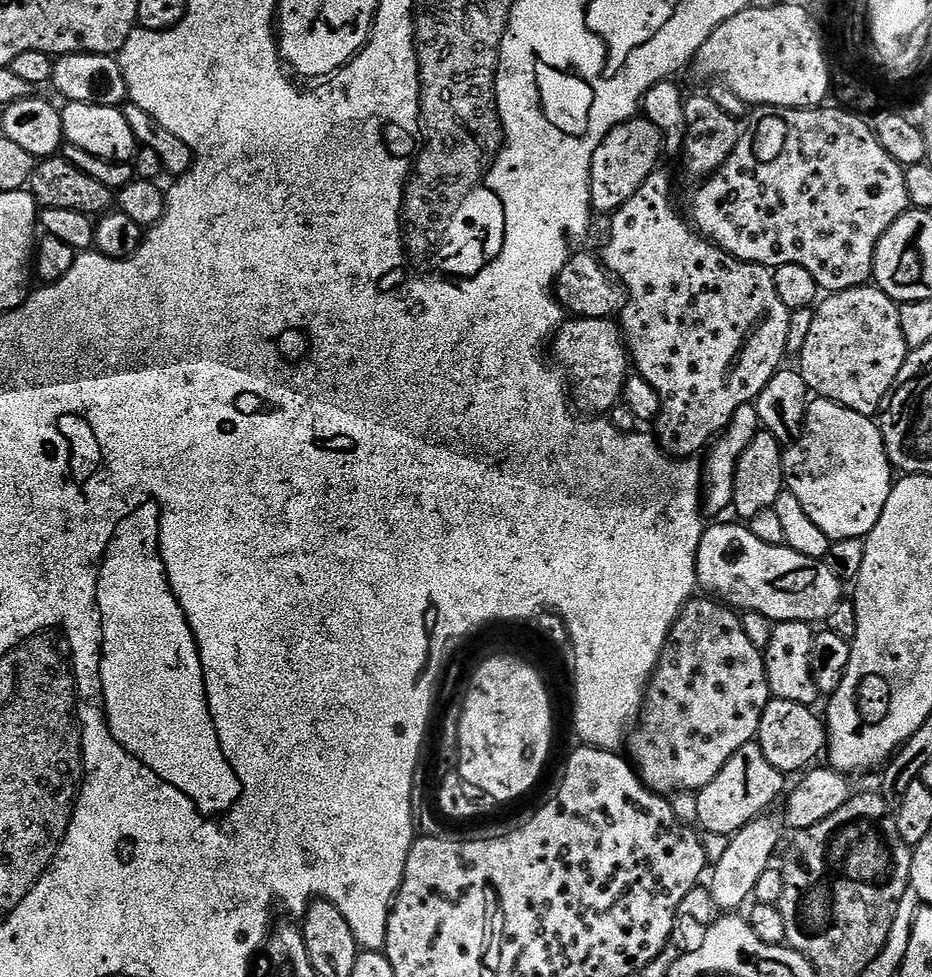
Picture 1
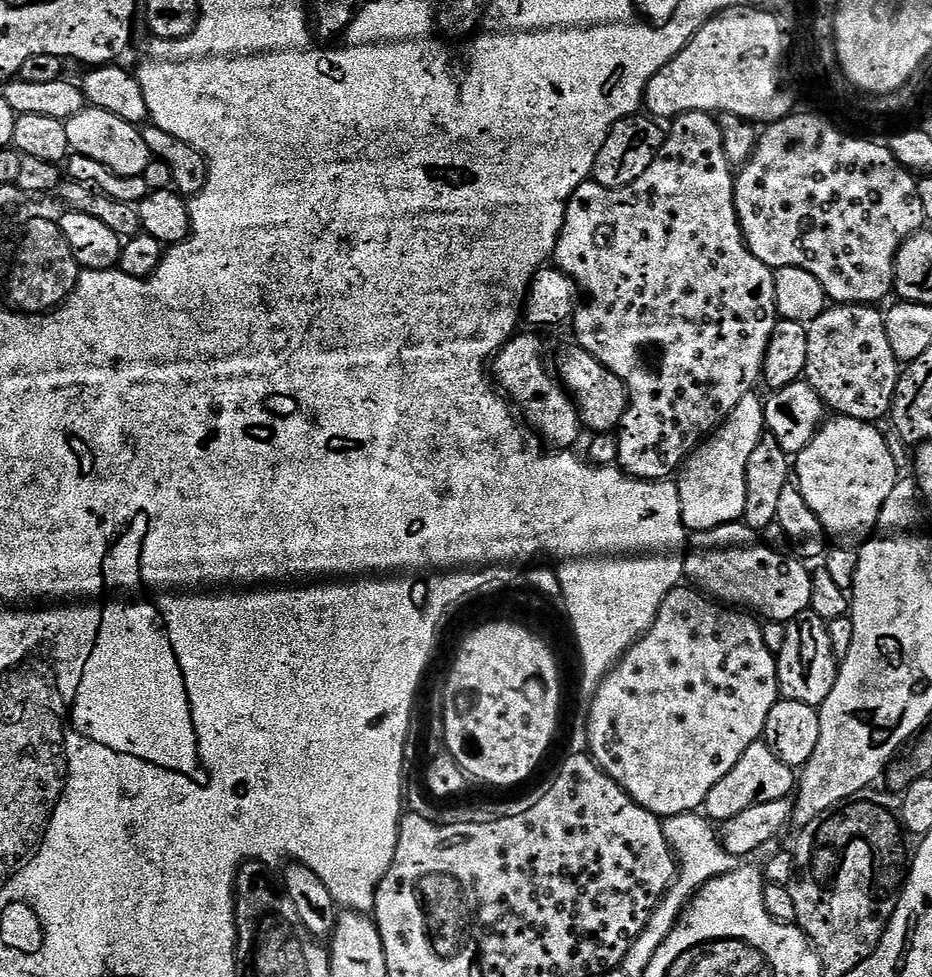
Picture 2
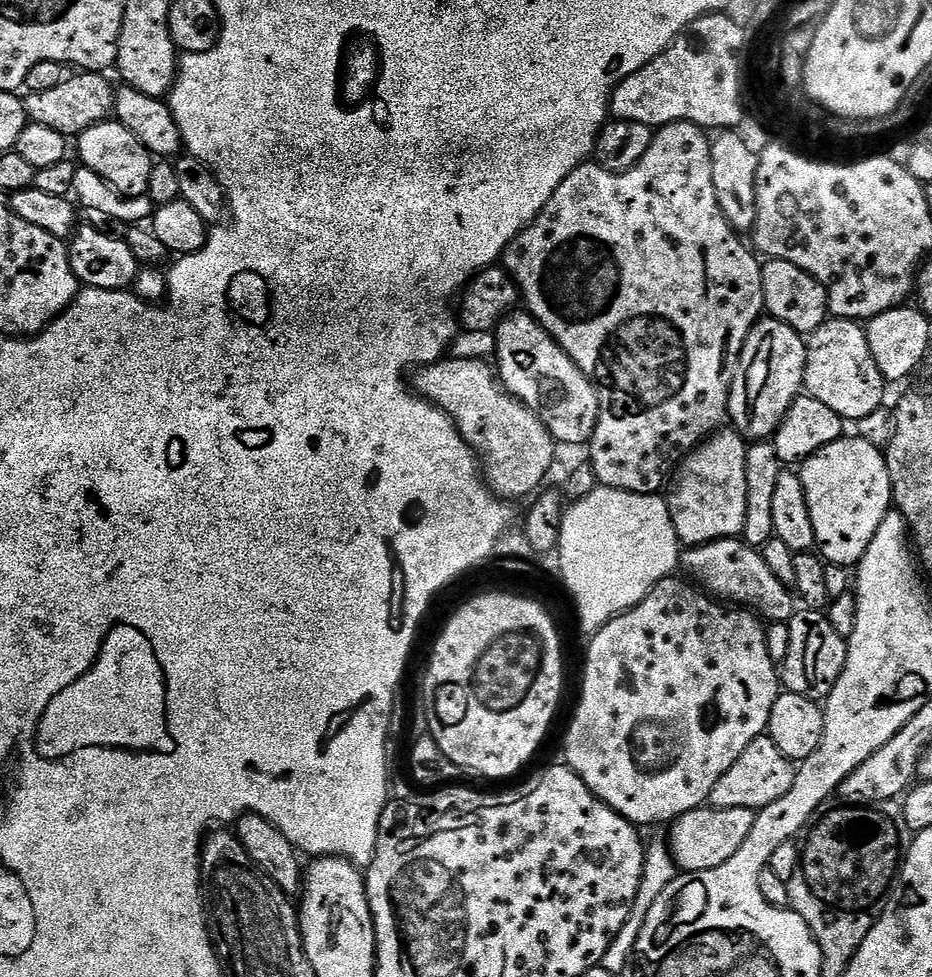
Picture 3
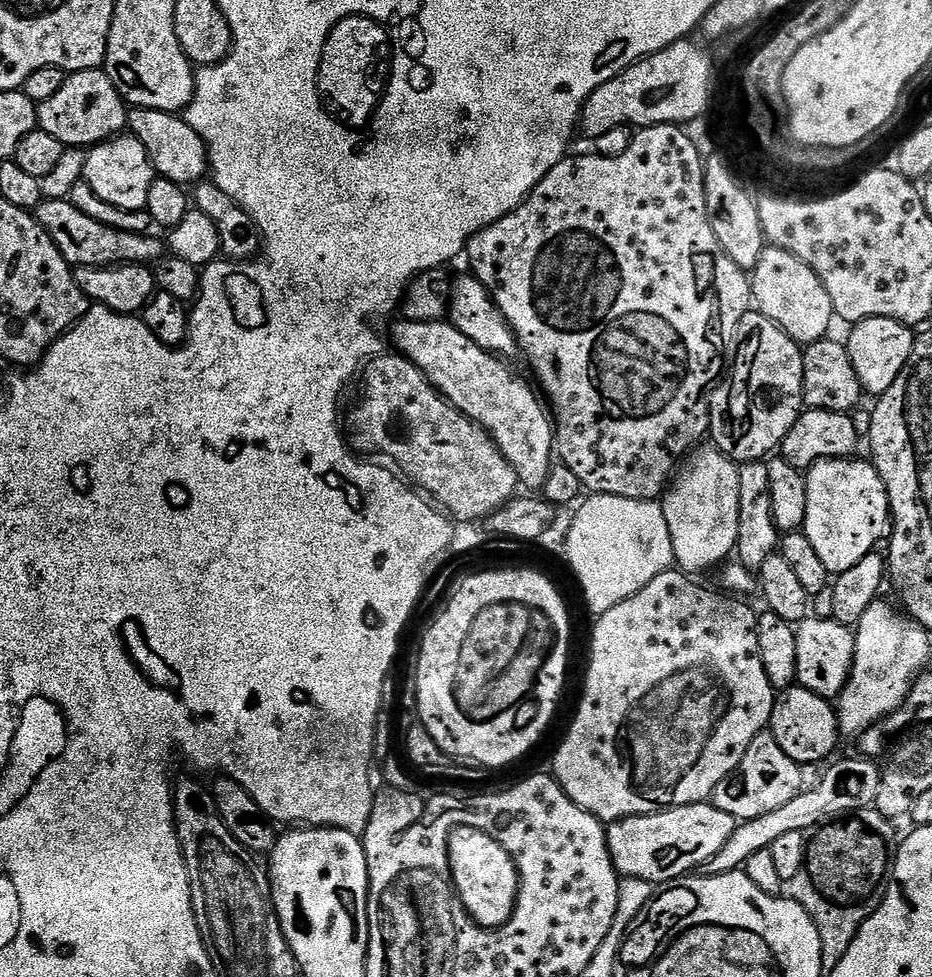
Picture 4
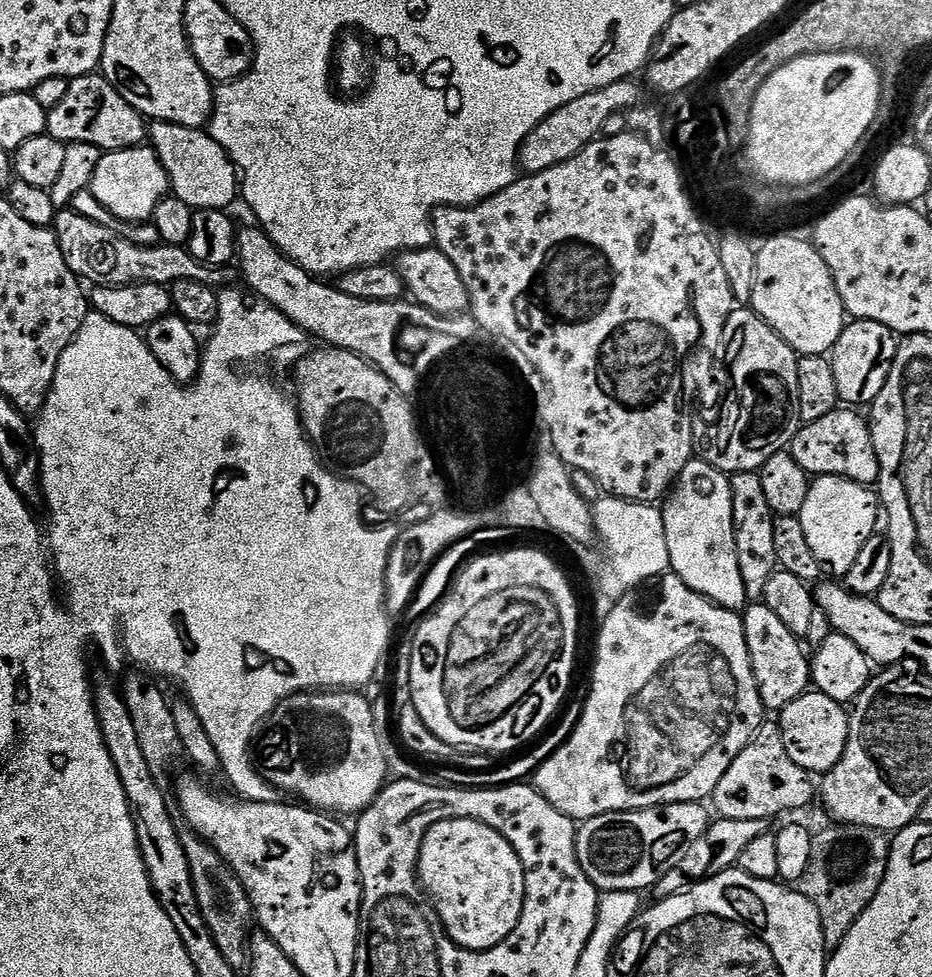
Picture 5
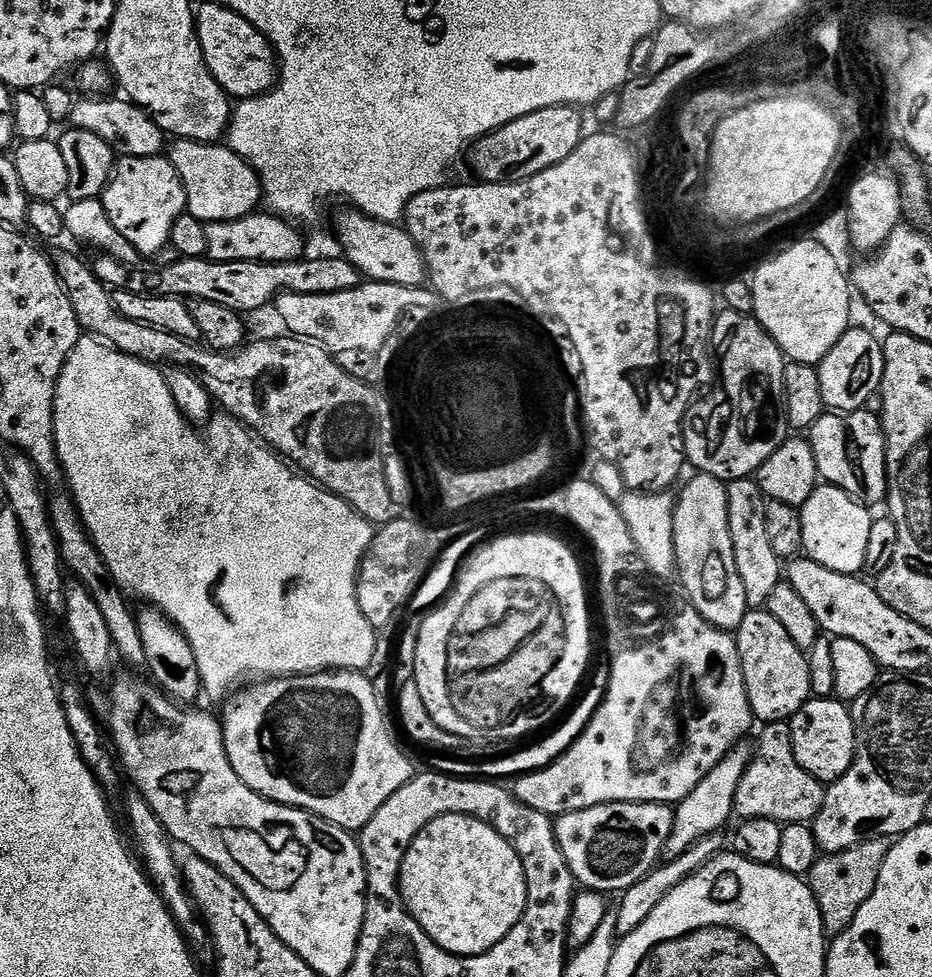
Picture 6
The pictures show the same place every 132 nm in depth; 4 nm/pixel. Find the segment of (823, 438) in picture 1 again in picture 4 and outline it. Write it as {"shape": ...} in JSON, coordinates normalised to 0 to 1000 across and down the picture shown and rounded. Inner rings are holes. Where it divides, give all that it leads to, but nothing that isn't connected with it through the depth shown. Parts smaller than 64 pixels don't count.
{"shape":[[[923,470],[879,471],[865,483],[865,530],[861,544],[891,588],[907,585],[925,575],[955,540],[951,497],[935,470]]]}

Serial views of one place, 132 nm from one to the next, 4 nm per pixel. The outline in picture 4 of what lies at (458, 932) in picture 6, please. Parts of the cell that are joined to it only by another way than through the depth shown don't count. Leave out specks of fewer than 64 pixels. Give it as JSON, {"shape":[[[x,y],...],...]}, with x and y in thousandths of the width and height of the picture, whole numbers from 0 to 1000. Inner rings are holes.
{"shape":[[[491,846],[481,860],[481,886],[489,913],[516,950],[536,950],[549,938],[558,905],[554,884],[535,862],[509,846]]]}

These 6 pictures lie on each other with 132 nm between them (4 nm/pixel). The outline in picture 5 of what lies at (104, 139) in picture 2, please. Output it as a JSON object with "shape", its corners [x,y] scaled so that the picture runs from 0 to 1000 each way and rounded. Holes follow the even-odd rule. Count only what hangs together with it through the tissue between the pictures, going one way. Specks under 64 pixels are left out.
{"shape":[[[162,149],[136,151],[133,155],[111,157],[105,166],[105,174],[101,174],[99,202],[120,220],[121,226],[134,225],[137,229],[150,229],[153,225],[162,226],[171,209],[181,200],[180,179],[174,166],[167,161],[167,153]]]}

